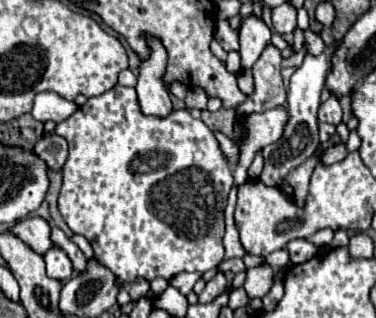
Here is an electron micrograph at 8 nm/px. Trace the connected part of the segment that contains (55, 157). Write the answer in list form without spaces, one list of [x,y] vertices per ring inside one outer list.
[[[49,135],[49,137],[41,137],[35,143],[33,149],[39,157],[43,157],[43,161],[47,161],[47,165],[51,169],[61,169],[63,163],[67,161],[67,139],[61,135]]]

